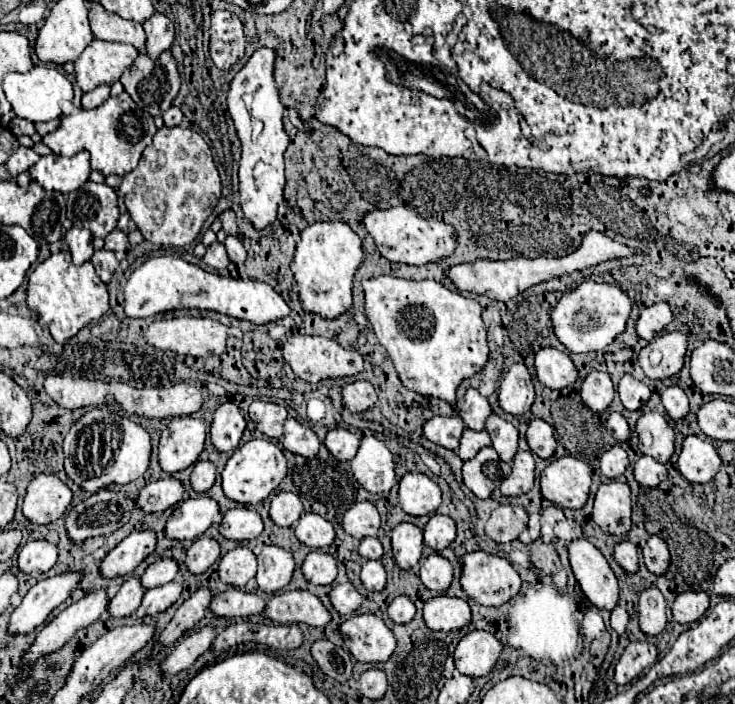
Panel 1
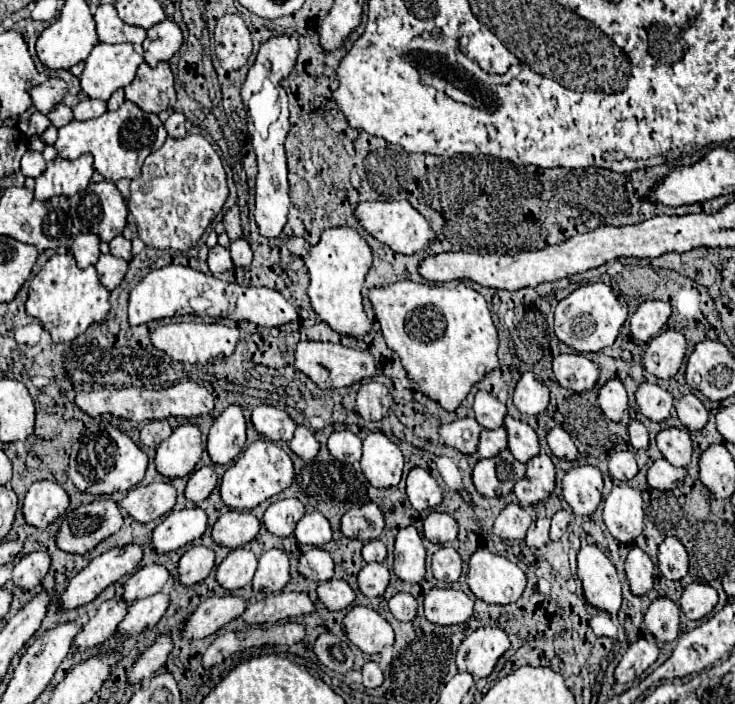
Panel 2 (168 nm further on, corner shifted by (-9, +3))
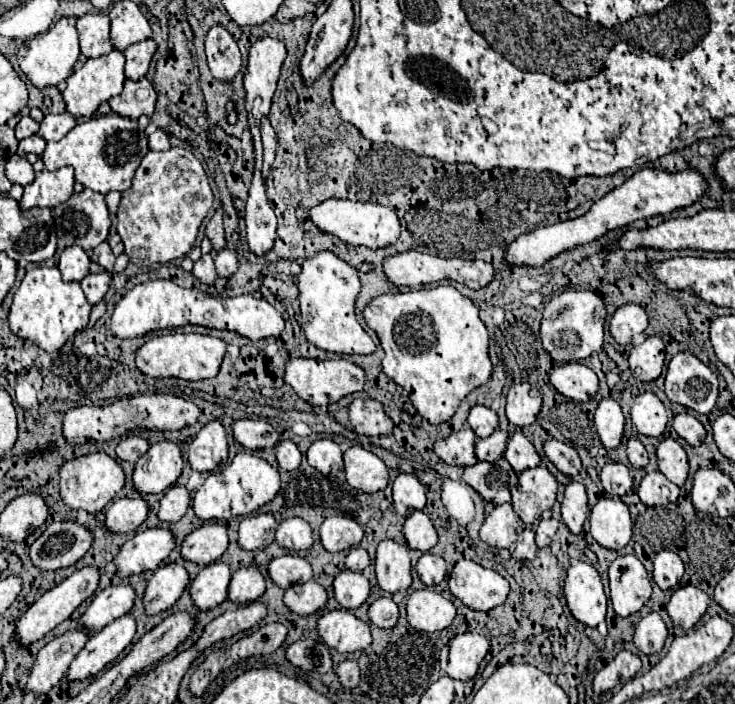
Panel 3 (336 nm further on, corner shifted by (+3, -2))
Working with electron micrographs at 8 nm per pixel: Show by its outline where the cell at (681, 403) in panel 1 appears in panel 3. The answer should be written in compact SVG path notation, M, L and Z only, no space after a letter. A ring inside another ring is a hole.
M688 412L684 414L676 414L672 420L672 426L676 430L676 434L686 440L690 446L700 446L706 438L706 428Z

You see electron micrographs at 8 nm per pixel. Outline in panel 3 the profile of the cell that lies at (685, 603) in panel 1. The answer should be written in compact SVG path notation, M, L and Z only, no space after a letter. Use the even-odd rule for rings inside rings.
M688 584L688 586L674 590L666 610L678 628L690 630L704 616L708 604L710 604L708 594Z

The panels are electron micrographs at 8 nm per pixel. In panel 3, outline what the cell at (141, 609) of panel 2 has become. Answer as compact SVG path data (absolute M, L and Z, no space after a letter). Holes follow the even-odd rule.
M132 614L120 616L120 620L114 620L112 624L102 628L96 636L92 636L86 642L86 646L72 660L66 674L66 682L96 676L100 670L106 668L106 664L118 658L118 654L132 642L134 634L136 634L136 622Z

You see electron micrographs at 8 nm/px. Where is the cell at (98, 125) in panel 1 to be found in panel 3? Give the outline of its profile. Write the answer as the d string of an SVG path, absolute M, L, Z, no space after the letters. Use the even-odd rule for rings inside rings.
M110 114L110 116L90 118L84 124L74 126L62 140L46 144L42 162L46 170L72 166L76 182L84 184L86 188L98 194L108 194L112 190L124 192L130 188L134 172L140 166L140 160L146 156L146 152L148 152L148 140L144 132L138 128L138 124L132 122L130 118Z

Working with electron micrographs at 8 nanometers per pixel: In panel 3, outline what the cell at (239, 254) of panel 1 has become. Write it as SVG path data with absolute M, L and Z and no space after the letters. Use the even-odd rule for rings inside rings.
M220 250L216 256L216 272L220 278L230 278L238 270L238 258L232 250Z

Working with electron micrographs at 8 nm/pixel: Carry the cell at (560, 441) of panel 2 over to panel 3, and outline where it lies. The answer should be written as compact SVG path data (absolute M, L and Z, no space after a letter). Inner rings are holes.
M548 440L544 444L544 452L548 456L548 460L566 476L576 476L580 470L582 470L582 462L580 462L580 456L578 452L564 444L564 442L558 442L558 440Z

